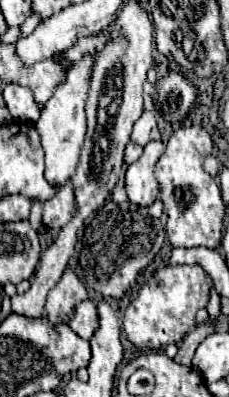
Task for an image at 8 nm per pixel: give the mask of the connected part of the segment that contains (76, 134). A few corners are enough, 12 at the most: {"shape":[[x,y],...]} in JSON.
{"shape":[[92,55],[70,65],[36,129],[46,179],[64,185],[86,133]]}

